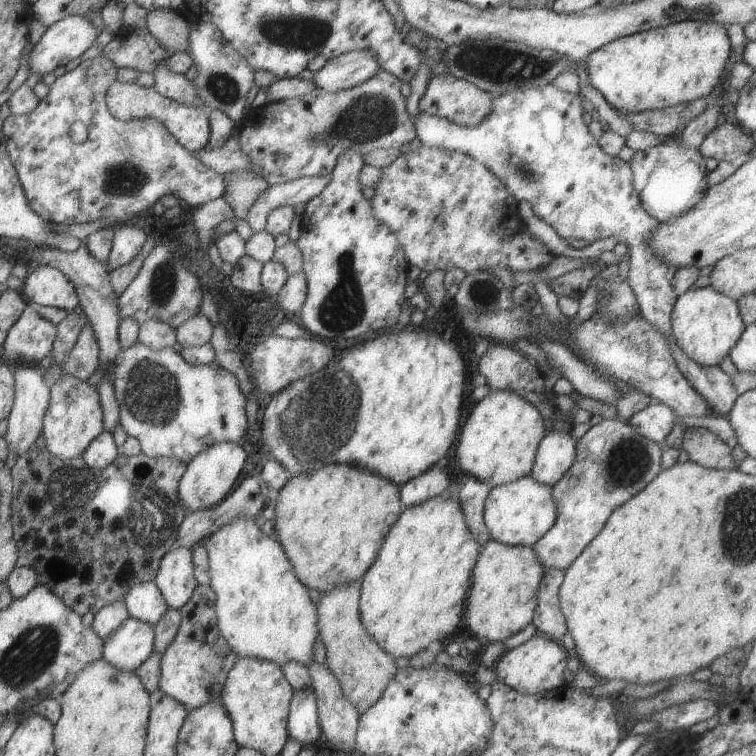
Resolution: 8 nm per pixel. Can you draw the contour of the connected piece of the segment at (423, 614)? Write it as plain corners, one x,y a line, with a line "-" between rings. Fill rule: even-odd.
438,495
428,498
424,504
404,508
398,522
394,523
386,535
376,562
360,579
360,620
366,632
378,642
384,652
394,658
412,658
418,652
424,652
434,641
447,643
462,622
462,602
468,598
472,570
482,550
464,520
460,503
451,497

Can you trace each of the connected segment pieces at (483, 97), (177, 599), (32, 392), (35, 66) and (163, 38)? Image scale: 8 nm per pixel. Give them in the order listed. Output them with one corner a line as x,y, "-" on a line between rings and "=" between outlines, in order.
450,73
432,76
425,93
419,101
419,110
430,114
447,118
448,121
458,126
478,126
492,110
493,95
488,91
483,91
471,82
456,78
=
192,547
170,550
160,562
155,583
166,599
168,607
180,610
188,604
198,588
194,577
194,558
=
17,364
14,378
16,382
14,406
7,418
7,430
3,437
10,451
20,455
34,448
36,440
43,432
43,420
50,404
51,387
46,384
43,372
35,365
=
67,16
49,26
29,58
29,74
43,75
84,54
98,38
98,28
84,16
=
167,8
147,12
147,28
150,34
157,38
163,46
175,52
190,53
191,18
176,10

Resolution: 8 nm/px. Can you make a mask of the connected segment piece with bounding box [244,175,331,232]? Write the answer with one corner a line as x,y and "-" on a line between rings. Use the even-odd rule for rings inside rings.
331,175
325,177
300,177
284,184
268,186
252,204
252,208
246,214
246,222
253,232
264,231
267,218
272,210
281,206
293,206
305,204
318,196
331,180

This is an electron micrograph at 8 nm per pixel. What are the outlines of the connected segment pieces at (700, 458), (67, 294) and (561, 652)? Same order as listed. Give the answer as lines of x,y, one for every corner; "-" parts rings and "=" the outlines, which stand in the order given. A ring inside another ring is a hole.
688,427
684,432
681,450
684,450
689,460
710,469
734,469
736,468
736,460
732,456
732,448
724,443
722,439
712,431
704,427
=
48,265
31,267
21,293
28,303
60,310
73,311
80,304
72,280
62,270
=
536,634
520,646
505,651
497,660
494,669
498,680
510,686
512,690
520,694
537,695
566,686
564,671
571,653
562,643
556,642
551,637

